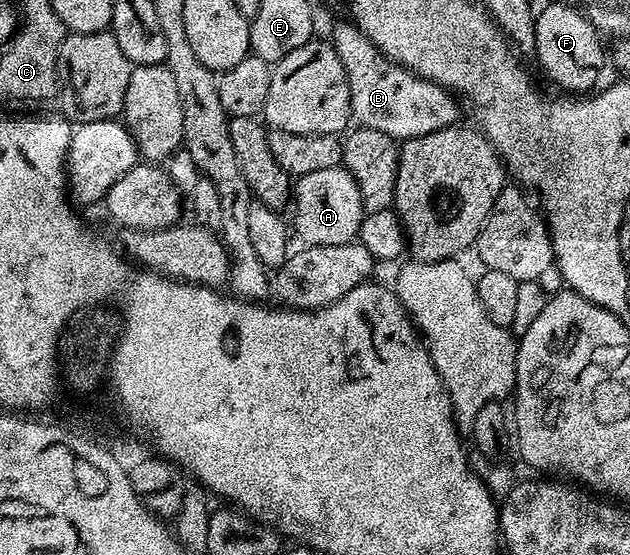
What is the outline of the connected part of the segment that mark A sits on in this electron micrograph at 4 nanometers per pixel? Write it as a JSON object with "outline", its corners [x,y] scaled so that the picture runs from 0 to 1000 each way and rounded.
{"outline":[[[538,297],[527,305],[506,305],[502,312],[483,312],[471,317],[463,330],[463,375],[467,373],[467,402],[463,395],[463,416],[468,425],[475,423],[481,432],[481,440],[494,445],[506,445],[508,441],[546,441],[548,438],[559,438],[568,431],[568,416],[573,411],[573,398],[578,389],[575,377],[575,357],[571,355],[571,341],[565,333],[565,326],[559,319],[559,312],[549,306],[548,299]]]}

